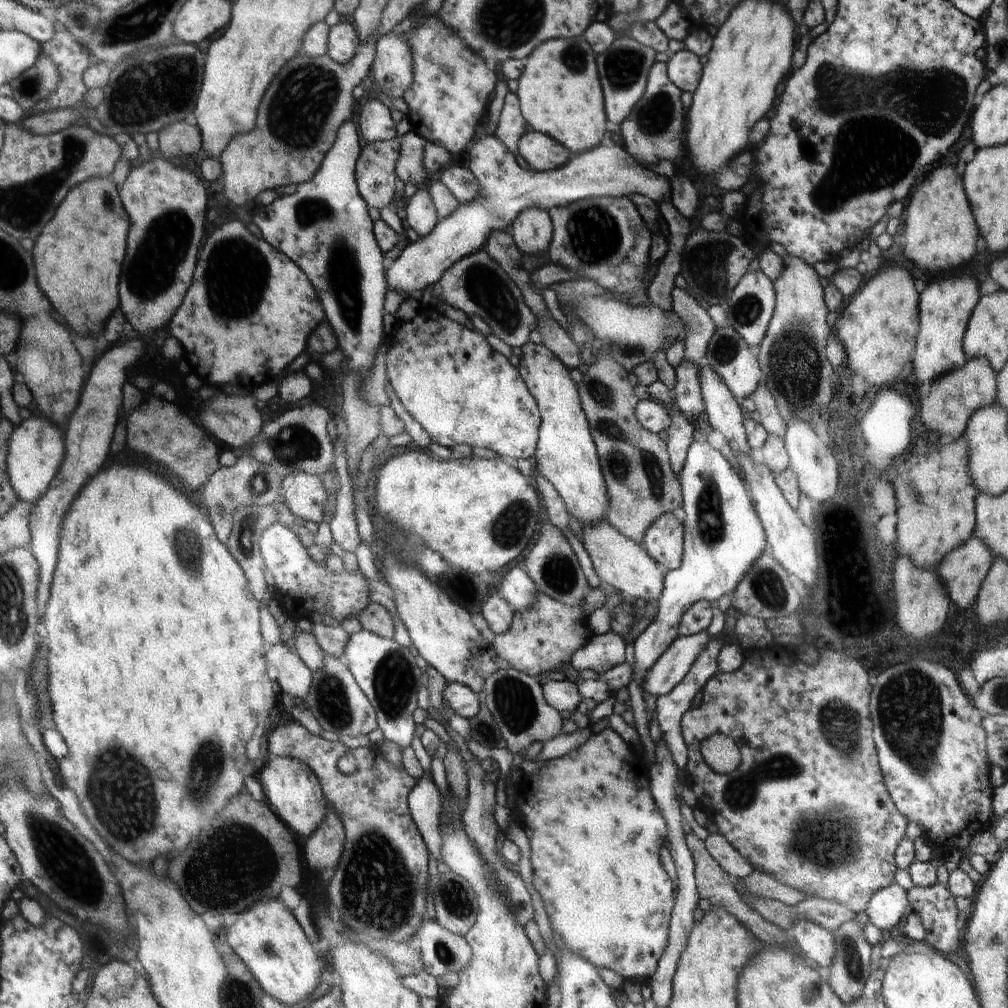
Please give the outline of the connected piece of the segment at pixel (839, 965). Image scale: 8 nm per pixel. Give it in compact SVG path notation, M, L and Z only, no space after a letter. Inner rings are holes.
M854 919L844 922L840 928L832 932L836 944L836 958L832 960L832 966L827 970L826 978L828 984L839 995L844 1004L850 1004L862 996L864 985L866 984L870 970L870 956L872 956L872 946L868 944L862 926Z

